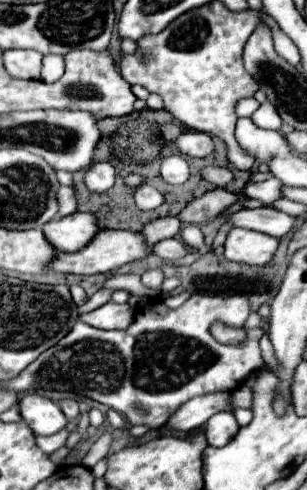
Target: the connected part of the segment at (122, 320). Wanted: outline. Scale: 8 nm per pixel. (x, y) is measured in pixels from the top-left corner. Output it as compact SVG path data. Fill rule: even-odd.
M108 302L88 314L82 314L80 320L100 330L126 330L134 320L134 314L130 314L130 304Z

